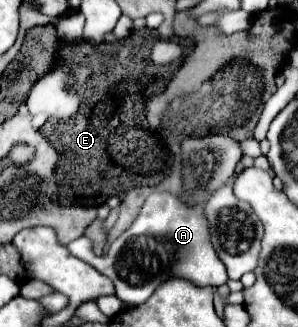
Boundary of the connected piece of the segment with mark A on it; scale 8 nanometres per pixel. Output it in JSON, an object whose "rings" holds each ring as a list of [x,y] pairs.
{"rings":[[[172,193],[148,195],[130,229],[116,237],[108,253],[96,257],[92,265],[112,279],[116,297],[126,305],[144,303],[168,277],[184,277],[198,287],[220,287],[228,281],[224,263],[220,263],[214,247],[208,243],[208,221],[204,209],[184,205]]]}

